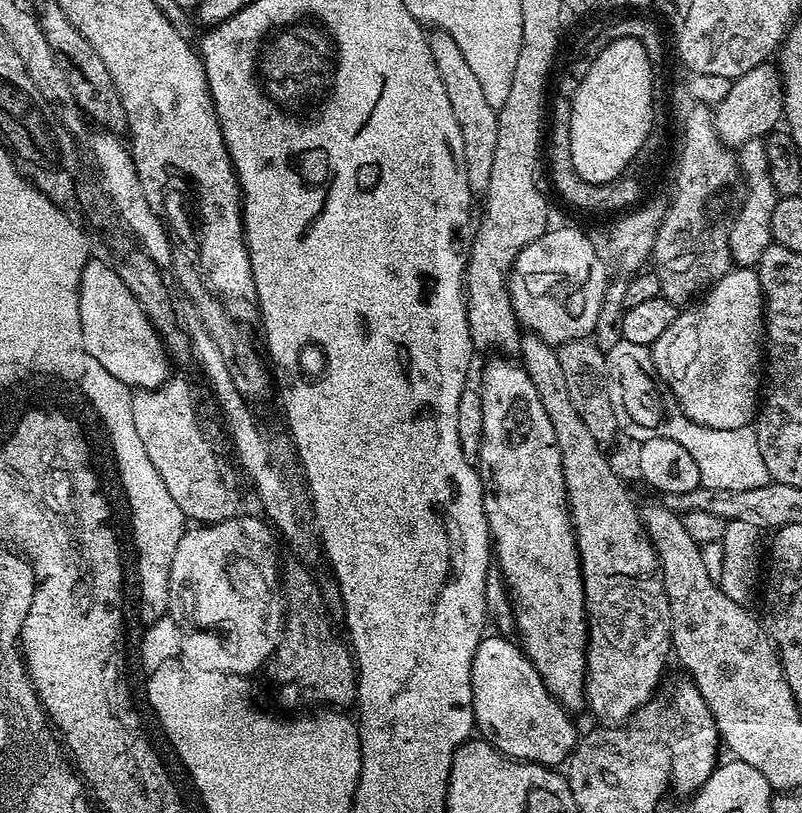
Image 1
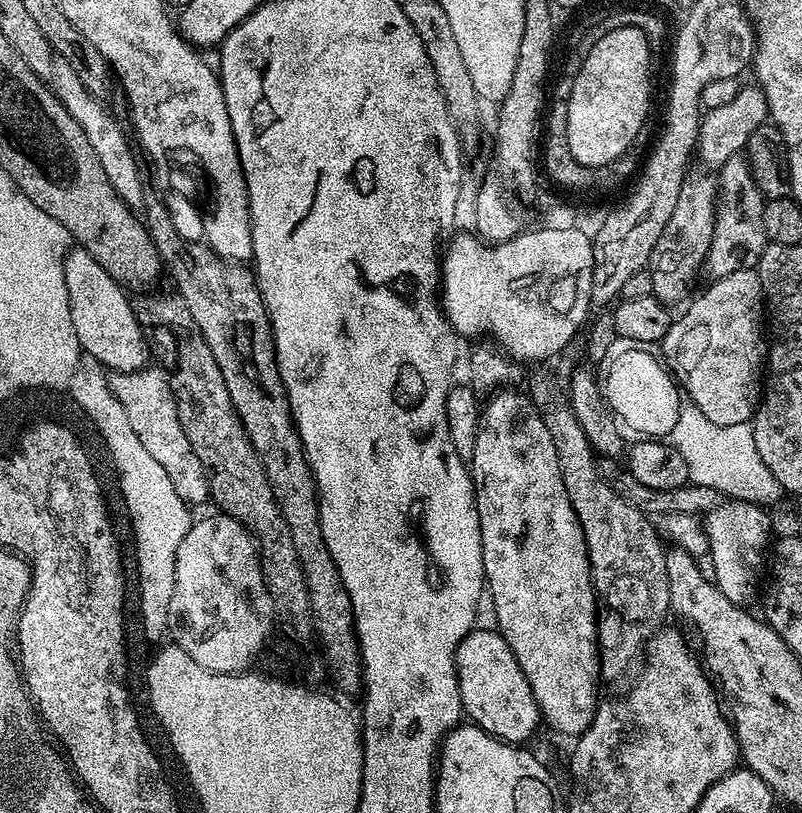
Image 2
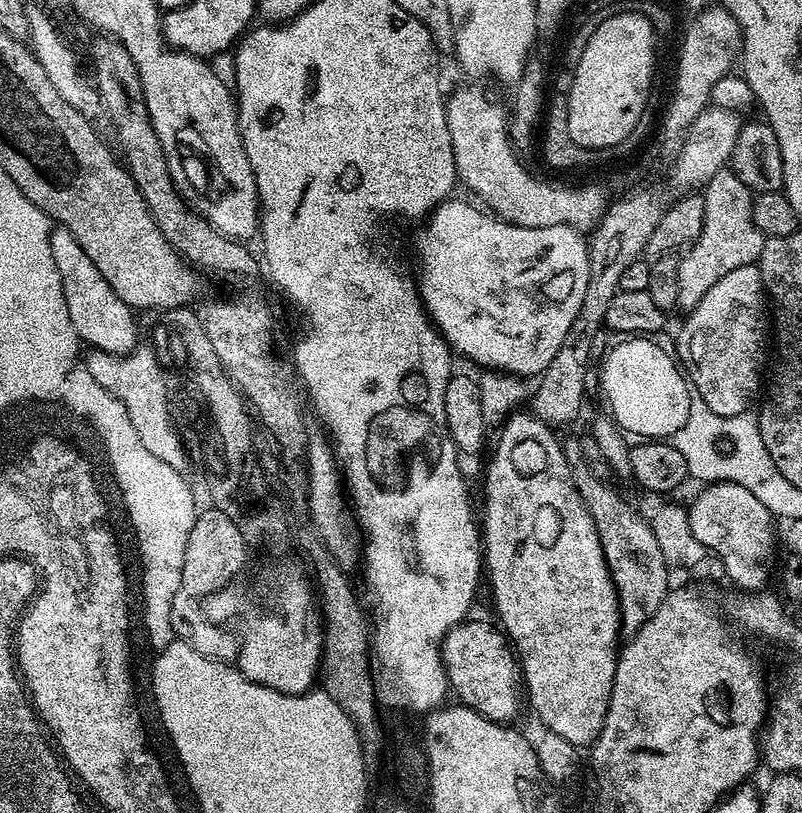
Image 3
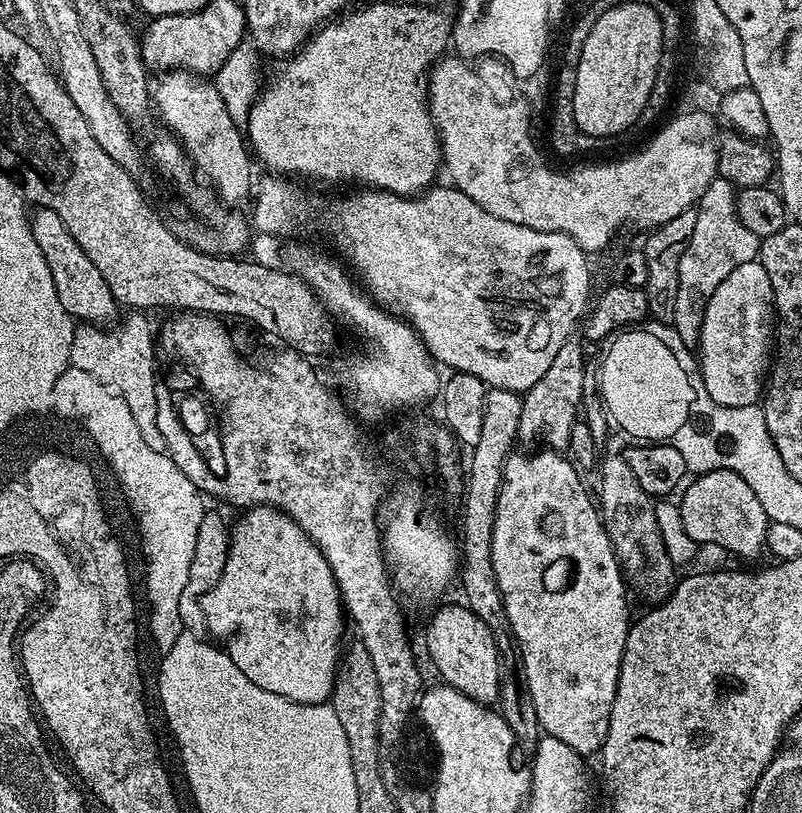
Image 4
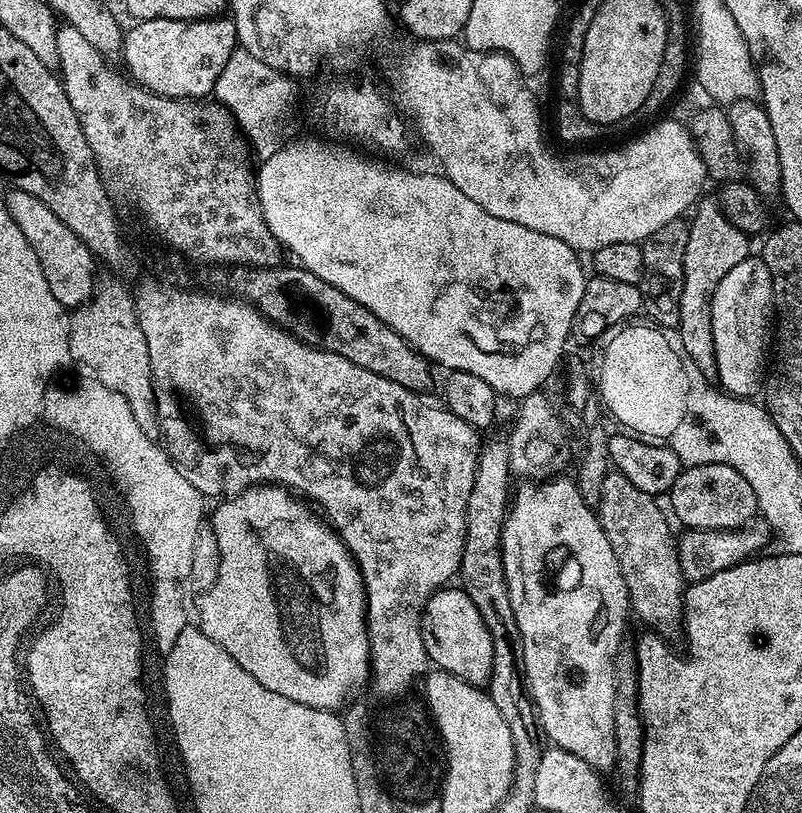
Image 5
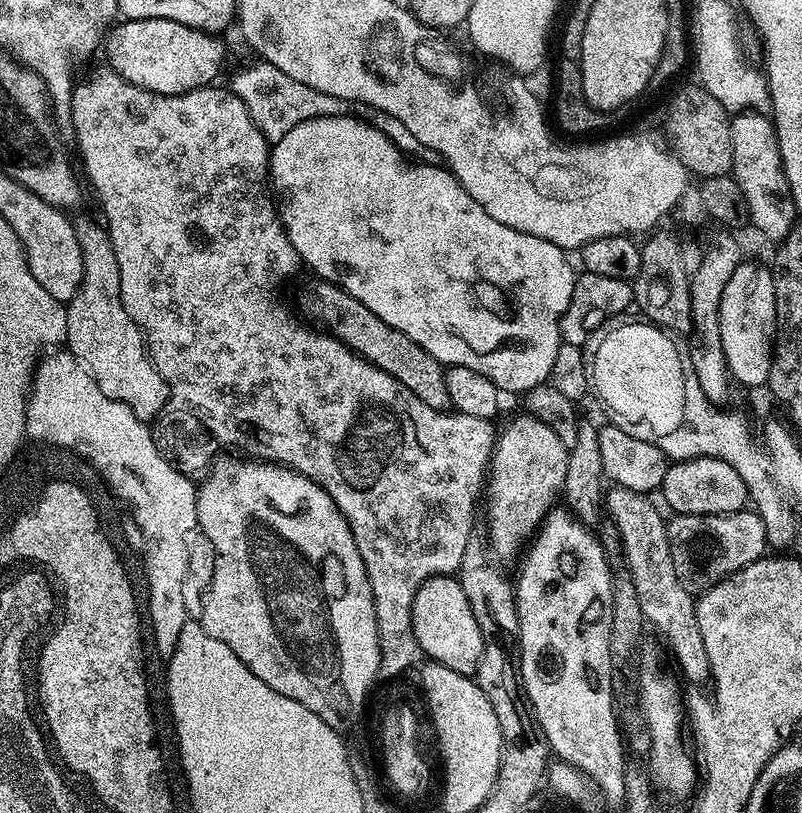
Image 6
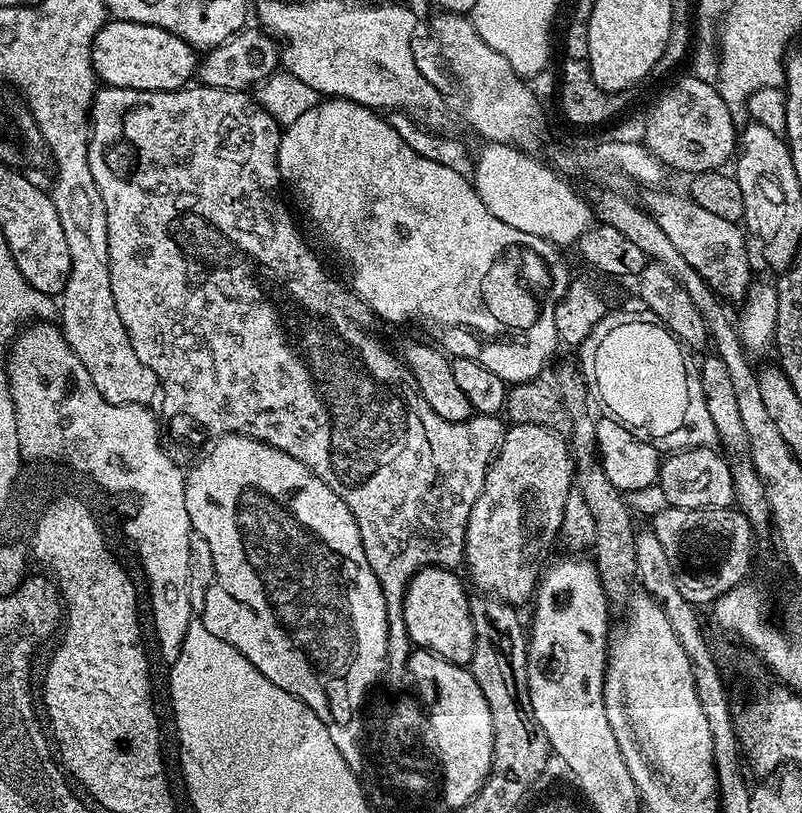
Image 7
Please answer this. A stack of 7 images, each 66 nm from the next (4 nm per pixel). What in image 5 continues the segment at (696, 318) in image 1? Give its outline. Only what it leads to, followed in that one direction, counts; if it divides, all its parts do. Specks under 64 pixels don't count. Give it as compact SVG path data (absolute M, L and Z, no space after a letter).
M749 254L714 290L712 299L714 328L715 379L727 395L752 398L763 389L770 368L770 345L774 340L772 279L766 262Z

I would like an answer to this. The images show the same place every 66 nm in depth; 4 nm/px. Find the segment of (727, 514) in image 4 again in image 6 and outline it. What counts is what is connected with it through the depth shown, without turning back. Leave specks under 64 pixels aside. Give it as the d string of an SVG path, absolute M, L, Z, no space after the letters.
M694 457L692 460L677 460L669 463L662 489L673 513L681 516L686 514L717 516L727 512L738 512L750 500L742 474L738 474L734 466L718 458Z

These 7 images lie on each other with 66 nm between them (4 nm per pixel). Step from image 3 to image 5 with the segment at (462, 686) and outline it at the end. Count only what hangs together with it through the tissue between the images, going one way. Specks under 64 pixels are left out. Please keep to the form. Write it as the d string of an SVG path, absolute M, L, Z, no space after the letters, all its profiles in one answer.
M459 586L439 588L424 603L424 617L421 618L420 625L422 642L426 642L428 659L439 671L454 674L467 684L487 685L493 662L490 630L486 630L486 622L482 622L482 614L478 614L478 606L470 602L463 588Z

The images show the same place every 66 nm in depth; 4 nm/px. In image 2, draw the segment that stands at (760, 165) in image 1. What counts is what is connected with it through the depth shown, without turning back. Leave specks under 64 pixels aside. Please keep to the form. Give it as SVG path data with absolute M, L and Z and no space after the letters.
M747 155L731 156L718 168L714 238L702 264L709 277L719 278L738 270L755 269L770 241L764 228L766 197L756 184Z

